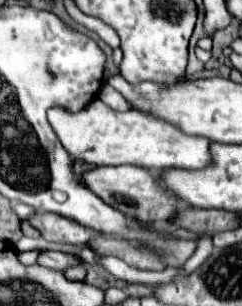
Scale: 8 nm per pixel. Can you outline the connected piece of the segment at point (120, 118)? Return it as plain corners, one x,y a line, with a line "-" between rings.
93,99
83,111
67,113
59,107
47,111
47,119
63,147
73,159
83,159
93,165
137,165
145,169
207,169
211,167
211,141
183,133
173,123
153,117
143,111
113,111
103,101

